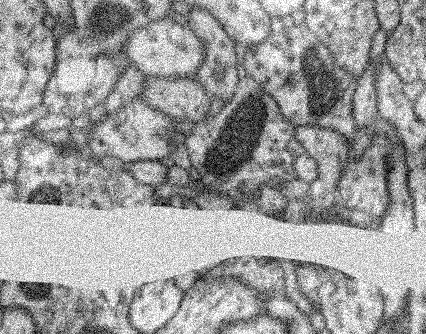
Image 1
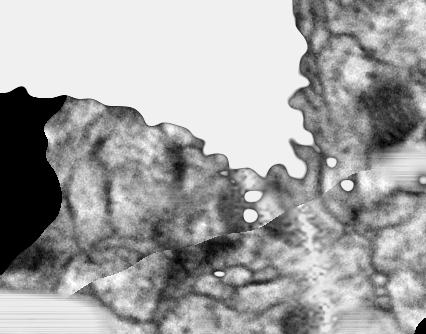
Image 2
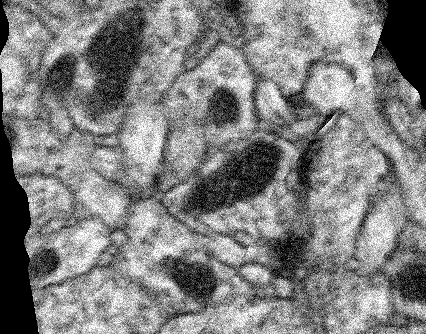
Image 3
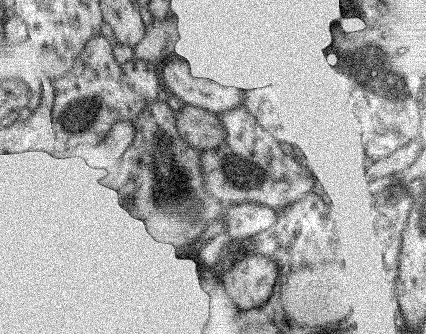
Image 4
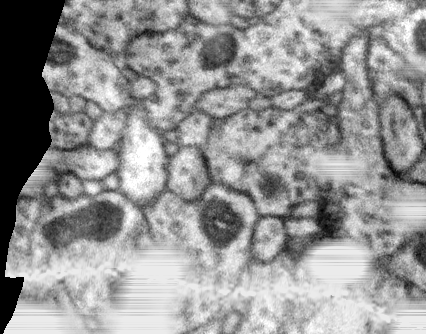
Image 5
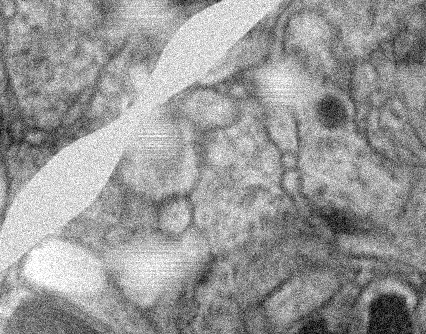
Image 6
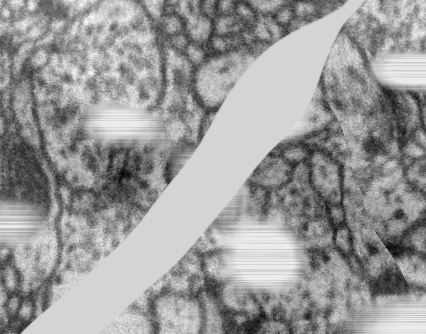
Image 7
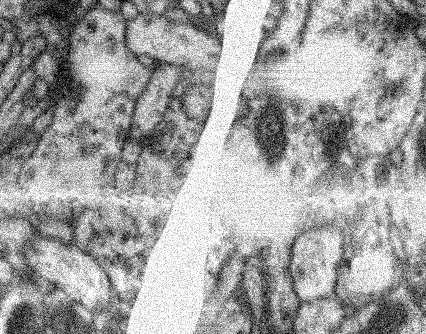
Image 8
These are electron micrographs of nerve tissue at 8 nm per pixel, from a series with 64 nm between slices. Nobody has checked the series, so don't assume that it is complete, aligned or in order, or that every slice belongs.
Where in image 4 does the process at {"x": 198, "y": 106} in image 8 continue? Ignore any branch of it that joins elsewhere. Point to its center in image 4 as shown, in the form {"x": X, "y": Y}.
{"x": 200, "y": 129}

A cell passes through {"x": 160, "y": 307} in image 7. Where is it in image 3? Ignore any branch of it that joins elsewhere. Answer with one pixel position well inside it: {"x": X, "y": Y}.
{"x": 330, "y": 90}

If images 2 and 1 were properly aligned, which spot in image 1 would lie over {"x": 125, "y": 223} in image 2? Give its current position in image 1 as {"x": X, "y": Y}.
{"x": 272, "y": 290}

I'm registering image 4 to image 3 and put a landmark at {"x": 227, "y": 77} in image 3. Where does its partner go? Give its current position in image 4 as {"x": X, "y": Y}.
{"x": 280, "y": 182}

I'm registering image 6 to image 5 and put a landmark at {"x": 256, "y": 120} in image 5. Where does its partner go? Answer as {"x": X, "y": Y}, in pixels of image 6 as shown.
{"x": 270, "y": 163}

